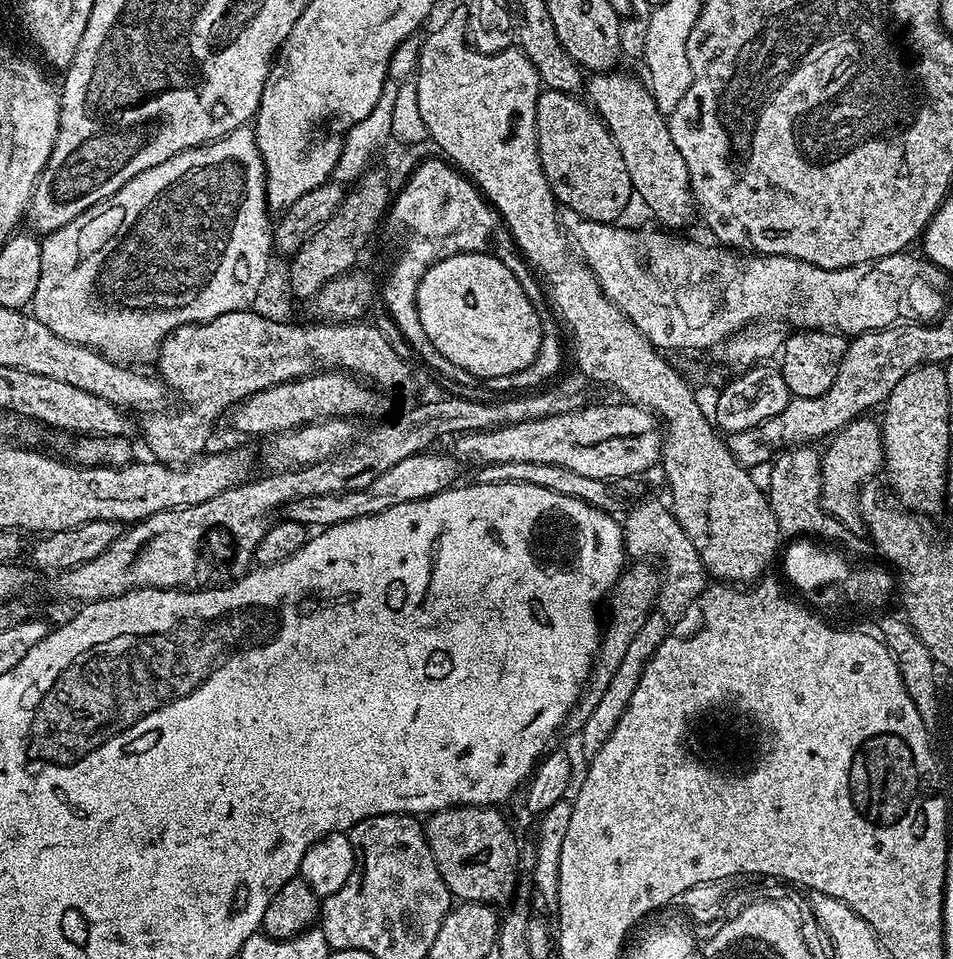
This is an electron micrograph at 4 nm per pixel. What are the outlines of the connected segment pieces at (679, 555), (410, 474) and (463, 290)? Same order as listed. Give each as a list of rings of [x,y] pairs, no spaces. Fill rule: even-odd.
[[[646,500],[632,509],[623,523],[625,553],[636,560],[647,559],[647,554],[663,558],[660,594],[657,609],[667,619],[676,616],[678,610],[686,604],[688,596],[704,592],[708,586],[708,575],[704,563],[698,556],[694,544],[690,542],[677,522],[671,509],[656,500]]]
[[[425,450],[414,453],[410,458],[402,458],[402,462],[394,462],[394,466],[390,466],[390,470],[378,474],[378,478],[374,478],[374,482],[370,482],[368,486],[362,486],[360,490],[335,492],[321,496],[300,496],[297,500],[291,500],[286,506],[287,519],[319,530],[329,528],[331,524],[338,522],[378,514],[390,506],[398,506],[402,502],[414,502],[439,492],[445,492],[453,485],[455,480],[452,479],[459,474],[462,464],[451,454],[435,456],[434,453],[435,451]]]
[[[460,252],[430,266],[418,282],[416,305],[434,350],[480,382],[526,370],[544,337],[541,313],[518,286],[518,278],[487,252]]]

